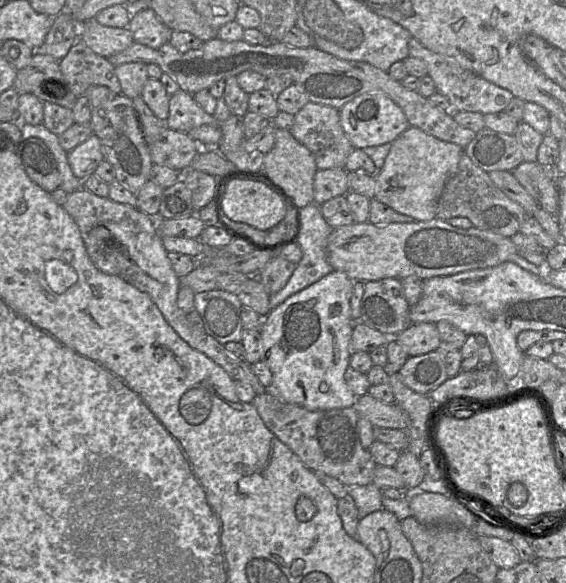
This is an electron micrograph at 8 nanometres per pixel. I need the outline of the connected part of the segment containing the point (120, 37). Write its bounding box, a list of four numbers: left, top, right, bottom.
[79,19,134,58]

